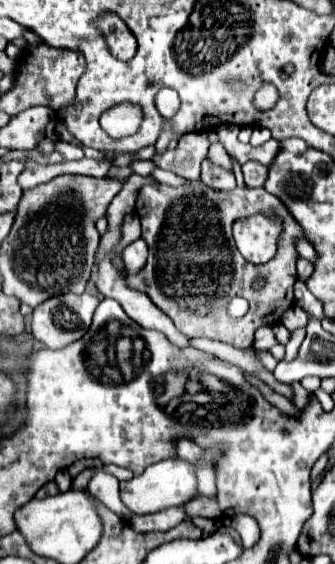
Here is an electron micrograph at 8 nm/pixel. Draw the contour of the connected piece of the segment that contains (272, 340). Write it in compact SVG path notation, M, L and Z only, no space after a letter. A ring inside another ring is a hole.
M260 327L258 331L256 331L256 339L254 339L254 347L256 349L260 349L260 351L268 351L270 347L274 347L278 345L278 339L274 337L274 333L272 333L272 329L270 327Z

